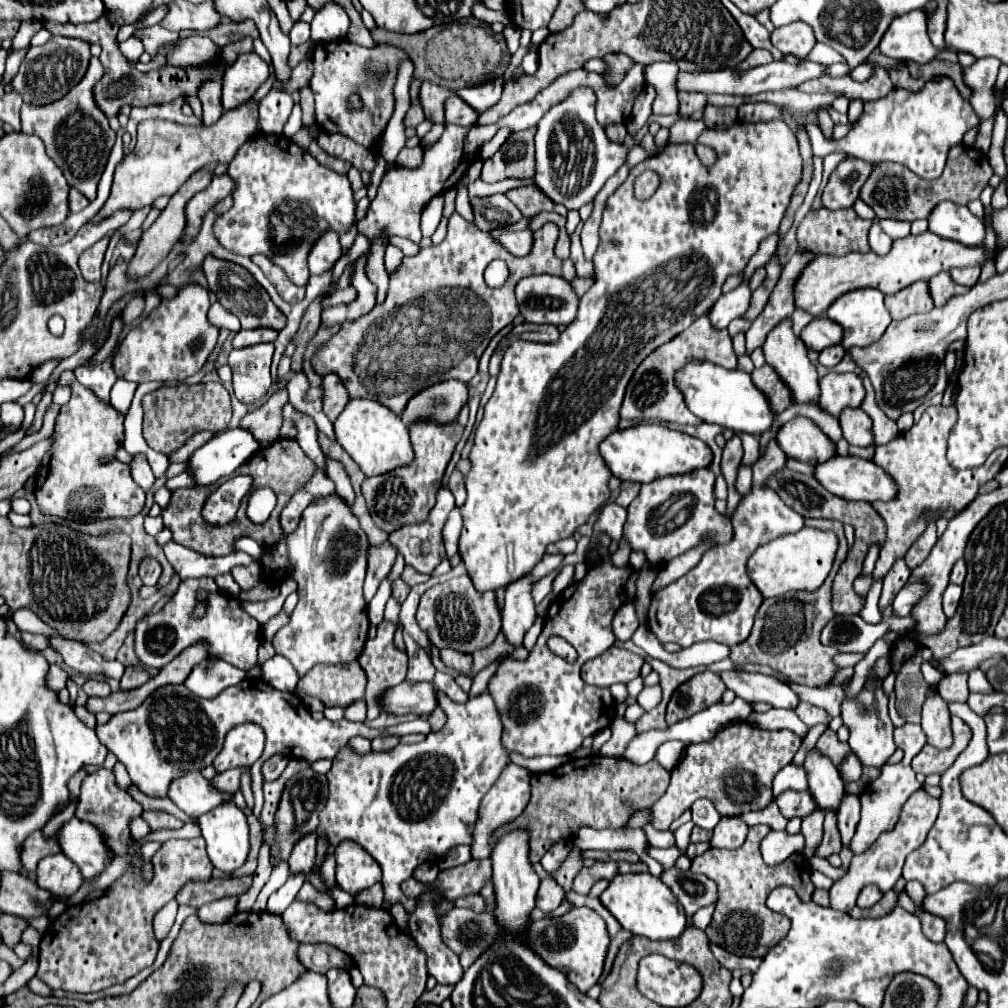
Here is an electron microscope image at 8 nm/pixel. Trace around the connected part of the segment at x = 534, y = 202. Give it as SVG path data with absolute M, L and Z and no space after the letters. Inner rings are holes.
M525 185L525 187L517 187L505 193L523 213L523 217L533 217L541 211L555 211L561 213L563 217L567 215L567 209L563 205L553 203L537 185Z

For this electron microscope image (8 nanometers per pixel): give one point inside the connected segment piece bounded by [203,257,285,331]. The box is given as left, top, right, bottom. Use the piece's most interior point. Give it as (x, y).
(237, 291)

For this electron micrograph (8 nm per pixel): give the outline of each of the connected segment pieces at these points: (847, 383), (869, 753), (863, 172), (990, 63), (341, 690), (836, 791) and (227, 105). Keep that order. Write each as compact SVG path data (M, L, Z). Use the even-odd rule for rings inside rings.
M827 373L821 377L819 405L833 417L839 417L843 409L857 409L865 399L865 387L855 373Z
M861 691L857 695L855 701L843 699L843 707L841 707L841 717L843 723L851 729L851 737L849 737L849 747L857 753L857 757L861 759L863 765L867 767L883 767L887 763L887 759L895 753L895 743L893 743L893 723L887 715L887 697L883 695L883 691Z
M847 157L837 171L829 177L829 183L823 191L823 203L827 209L843 209L851 207L853 201L859 197L859 189L863 181L867 179L867 173L871 173L873 163L865 163L859 159ZM853 173L857 173L855 179L849 179Z
M985 57L985 59L977 59L975 65L963 69L965 83L973 89L971 105L981 121L995 115L993 85L995 85L999 67L1001 67L1001 63L995 57Z
M359 661L347 665L315 665L307 677L303 677L297 689L303 695L317 697L325 707L347 707L357 699L363 699L367 675Z
M817 747L807 751L805 763L809 791L821 809L837 809L839 797L843 797L843 781L837 773L837 767L831 763L827 755L823 755Z
M245 53L243 57L237 57L237 61L229 65L221 81L223 109L235 109L249 101L255 95L255 91L263 85L267 75L269 67L257 53Z

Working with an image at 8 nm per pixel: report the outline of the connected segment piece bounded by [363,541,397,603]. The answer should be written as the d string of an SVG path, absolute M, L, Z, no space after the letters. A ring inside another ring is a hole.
M387 541L375 549L369 547L369 565L367 565L367 579L365 579L365 601L369 603L373 599L373 595L377 593L381 581L389 575L393 563L395 563L395 549L391 549L391 545L387 545Z

